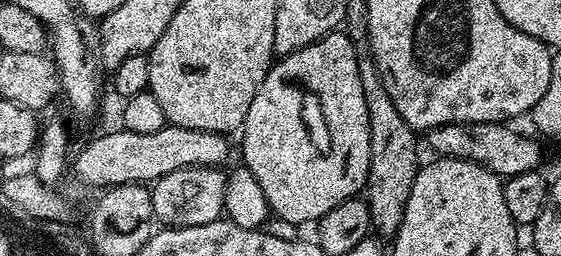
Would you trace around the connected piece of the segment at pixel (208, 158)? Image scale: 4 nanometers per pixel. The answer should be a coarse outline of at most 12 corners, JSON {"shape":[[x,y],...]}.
{"shape":[[170,124],[93,139],[75,172],[98,188],[222,167],[221,134]]}

